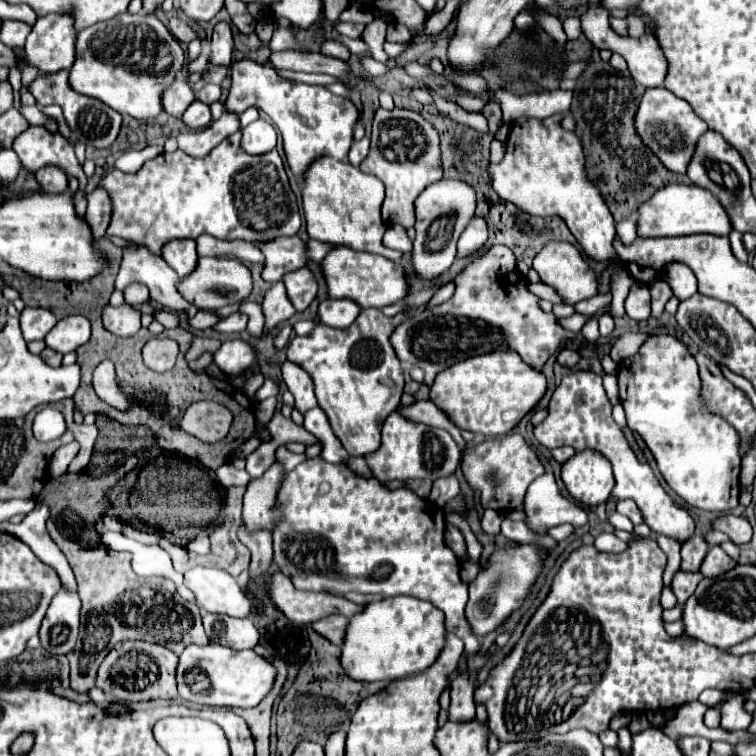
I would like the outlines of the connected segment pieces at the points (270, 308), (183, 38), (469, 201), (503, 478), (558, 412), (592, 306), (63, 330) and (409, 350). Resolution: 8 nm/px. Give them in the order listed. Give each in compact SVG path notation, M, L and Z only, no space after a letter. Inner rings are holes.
M277 281L271 285L271 289L265 293L263 301L263 313L265 313L265 329L271 331L281 321L287 321L295 315L295 309L287 297L283 281Z
M179 17L171 19L171 33L173 33L175 39L177 39L179 43L183 43L183 45L191 43L193 39L199 39L197 31L195 31L191 25L187 25L183 19L179 19Z
M441 179L431 183L415 201L417 237L413 241L413 267L419 277L433 279L447 271L457 255L457 239L475 215L475 191L463 181Z
M511 433L507 437L489 439L467 449L463 459L463 473L467 483L481 493L481 503L485 509L491 507L499 511L509 511L511 507L521 507L529 483L543 475L543 465L531 451L531 447L525 443L525 439L517 433ZM491 475L495 479L491 479Z
M573 371L565 375L549 401L549 413L545 421L535 427L535 439L547 449L571 445L575 451L599 451L613 465L613 475L617 481L613 497L619 501L633 499L643 515L643 521L651 527L653 533L663 533L667 537L679 539L681 543L693 535L695 525L689 513L671 501L671 497L665 493L659 479L655 477L653 469L649 465L639 463L635 451L625 439L623 429L613 421L611 403L605 395L601 375L593 371Z
M607 293L607 295L595 295L595 297L587 299L587 301L577 303L577 305L575 305L575 311L581 313L581 315L593 315L593 313L597 313L601 307L605 307L609 301L611 301L611 293Z
M81 315L75 317L65 317L61 319L45 337L47 347L59 351L59 353L69 353L79 349L83 343L89 341L91 329L89 329L89 321L83 319Z
M491 245L485 253L473 255L467 267L455 277L455 283L457 283L457 291L449 301L411 315L411 319L401 321L399 327L393 329L393 335L391 335L391 345L399 361L421 367L425 371L423 381L427 387L433 383L437 373L451 367L453 363L459 363L467 357L491 353L491 351L517 351L525 363L541 369L545 361L561 347L561 341L573 337L573 333L565 331L557 323L553 313L541 311L541 307L537 305L539 299L525 289L527 281L515 269L513 251L505 245Z

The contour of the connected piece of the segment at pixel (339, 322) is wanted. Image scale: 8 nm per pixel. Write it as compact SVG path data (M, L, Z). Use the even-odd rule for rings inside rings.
M327 299L319 305L319 321L329 327L349 327L359 315L361 307L351 299Z

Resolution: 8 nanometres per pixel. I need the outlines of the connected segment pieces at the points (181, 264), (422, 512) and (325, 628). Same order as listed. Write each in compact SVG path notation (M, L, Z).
M173 239L173 243L165 243L161 257L177 271L179 277L189 275L199 259L193 239Z
M321 457L307 459L289 471L281 485L279 499L285 519L273 533L275 563L279 565L281 573L293 579L297 589L341 595L357 605L367 605L397 595L413 595L431 601L445 613L447 633L463 639L465 653L469 653L469 657L479 653L479 637L469 631L469 621L465 619L465 605L469 595L467 585L459 577L461 563L443 541L443 509L431 505L427 499L415 497L411 489L393 491L375 477L361 477L347 465L333 465Z
M331 615L327 619L321 619L317 623L313 623L313 629L319 631L323 637L327 637L331 643L341 645L341 639L345 639L345 627L347 627L349 619L343 615Z

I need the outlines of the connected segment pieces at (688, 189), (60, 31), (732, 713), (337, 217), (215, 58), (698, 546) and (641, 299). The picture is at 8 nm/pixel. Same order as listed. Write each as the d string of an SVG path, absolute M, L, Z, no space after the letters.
M673 183L659 189L647 203L639 207L637 217L637 233L643 237L675 237L675 235L693 235L693 233L709 233L709 235L729 235L733 225L729 223L727 211L713 197L713 193L705 191L705 187Z
M73 15L39 17L25 43L27 63L39 67L41 73L69 69L75 59L75 37Z
M737 693L720 706L720 727L729 731L739 731L739 729L747 729L751 725L753 717L743 709L743 703L745 703L745 697L741 693Z
M325 155L321 159L313 159L309 171L305 171L305 179L301 181L301 193L307 233L311 239L345 245L355 251L379 253L391 261L401 259L403 253L381 245L381 235L385 231L385 225L381 223L381 203L385 197L385 185L377 177L359 171L349 161L329 159L329 155Z
M219 21L213 27L213 39L211 39L211 63L215 65L229 65L231 53L233 53L233 31L231 23Z
M693 535L689 543L681 545L681 569L683 571L699 571L705 555L709 551L709 545L701 535Z
M635 283L625 301L625 311L635 321L645 321L651 315L651 295L647 285Z

